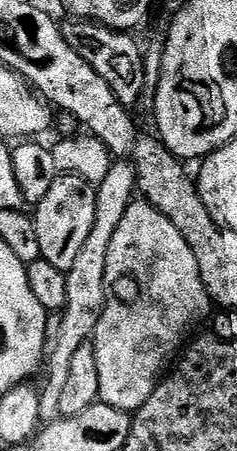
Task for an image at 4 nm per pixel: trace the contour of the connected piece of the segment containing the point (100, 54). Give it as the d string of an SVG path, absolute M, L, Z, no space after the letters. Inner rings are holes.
M77 18L71 19L69 22L71 24L63 23L61 29L64 38L72 46L72 50L76 50L76 54L80 54L80 58L84 58L84 62L88 62L88 66L92 66L92 70L96 70L96 74L100 74L100 78L104 78L104 82L108 82L108 86L112 86L112 90L121 104L134 106L134 103L146 92L144 48L133 40L133 35L119 32L117 28L105 28L103 24L95 24L92 20Z

